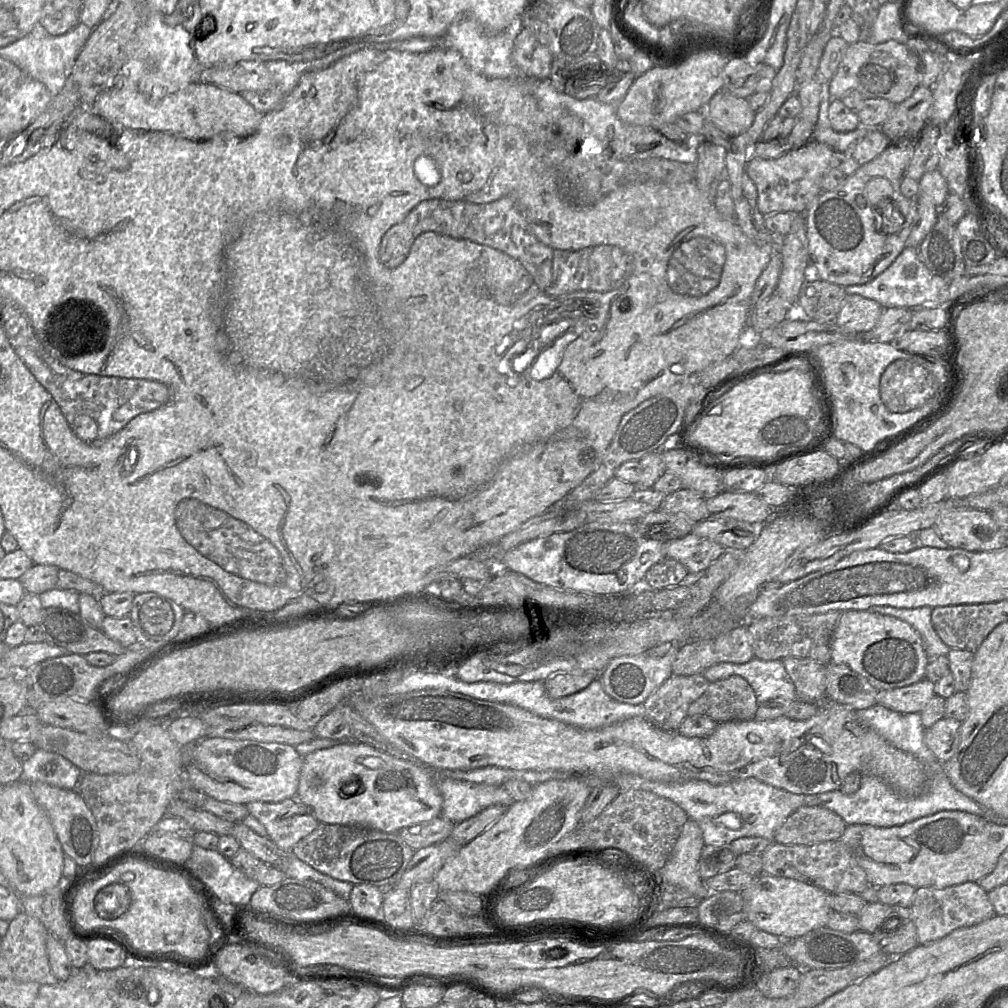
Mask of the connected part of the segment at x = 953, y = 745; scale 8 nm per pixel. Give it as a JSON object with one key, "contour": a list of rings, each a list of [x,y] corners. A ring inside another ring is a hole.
{"contour":[[[942,718],[925,729],[924,741],[941,763],[946,763],[955,753],[959,743],[962,722]]]}

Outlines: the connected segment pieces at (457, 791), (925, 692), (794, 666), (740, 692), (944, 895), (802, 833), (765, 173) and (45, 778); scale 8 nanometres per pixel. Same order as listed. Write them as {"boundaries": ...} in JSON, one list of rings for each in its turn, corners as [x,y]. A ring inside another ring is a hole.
{"boundaries":[[[[464,780],[436,781],[443,797],[441,817],[454,824],[469,819],[489,806],[511,806],[514,801],[503,785],[487,785]]],[[[924,678],[906,687],[879,690],[876,704],[898,713],[920,713],[934,695],[935,683]]],[[[787,657],[782,662],[794,684],[799,701],[817,703],[828,699],[825,687],[826,664],[798,657]]],[[[732,675],[709,683],[705,692],[688,708],[689,716],[708,716],[717,723],[754,719],[759,703],[751,685],[741,676]]],[[[967,881],[945,888],[918,888],[911,905],[910,920],[917,928],[919,944],[928,944],[942,939],[958,928],[979,924],[995,914],[988,892],[978,882]]],[[[802,806],[776,831],[774,842],[812,845],[839,840],[847,824],[840,815],[821,806]]],[[[811,139],[799,148],[786,149],[780,156],[765,159],[751,156],[746,165],[749,178],[757,188],[757,207],[764,215],[778,212],[805,214],[808,207],[822,192],[821,180],[828,169],[833,149]]],[[[37,749],[23,762],[21,780],[42,782],[65,790],[75,790],[84,773],[63,756]]]]}

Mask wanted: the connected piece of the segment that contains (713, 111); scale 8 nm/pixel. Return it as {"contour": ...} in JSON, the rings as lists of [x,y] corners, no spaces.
{"contour":[[[726,91],[717,92],[701,111],[704,111],[706,119],[730,138],[747,131],[756,114],[748,99],[733,96]]]}

